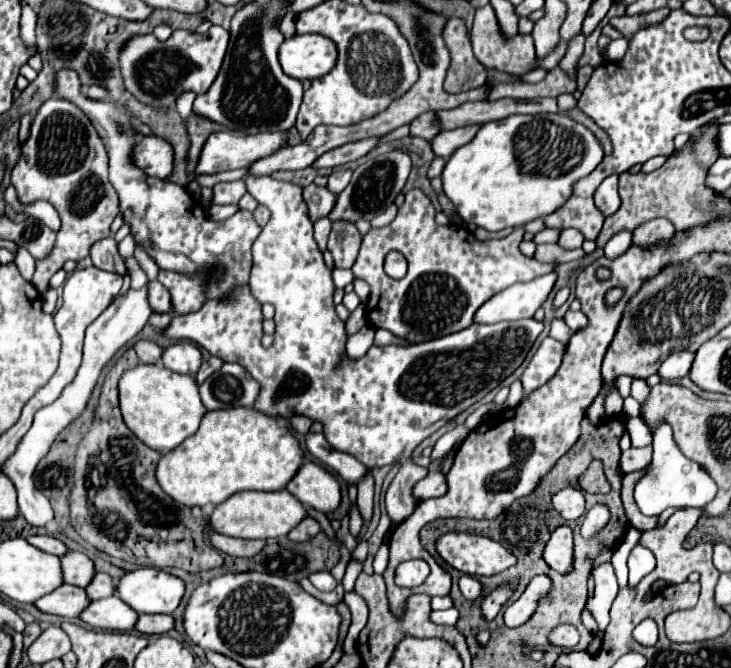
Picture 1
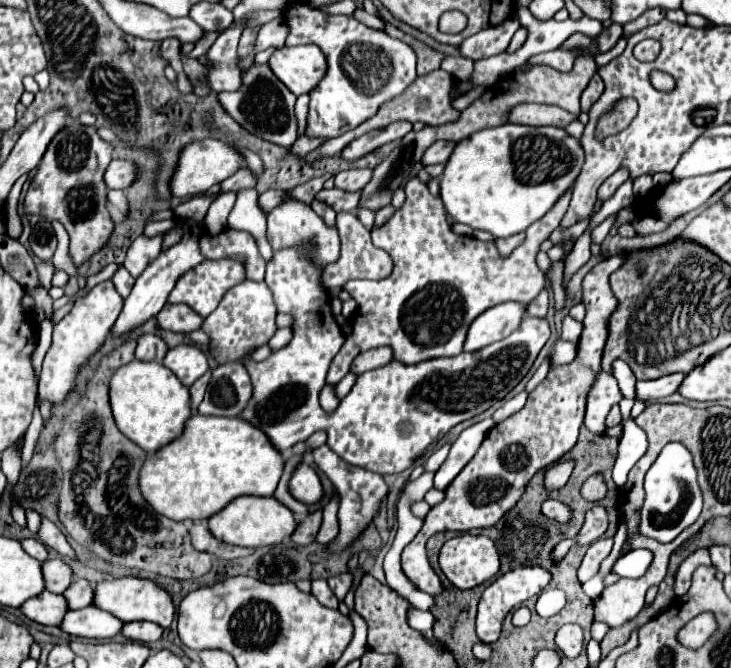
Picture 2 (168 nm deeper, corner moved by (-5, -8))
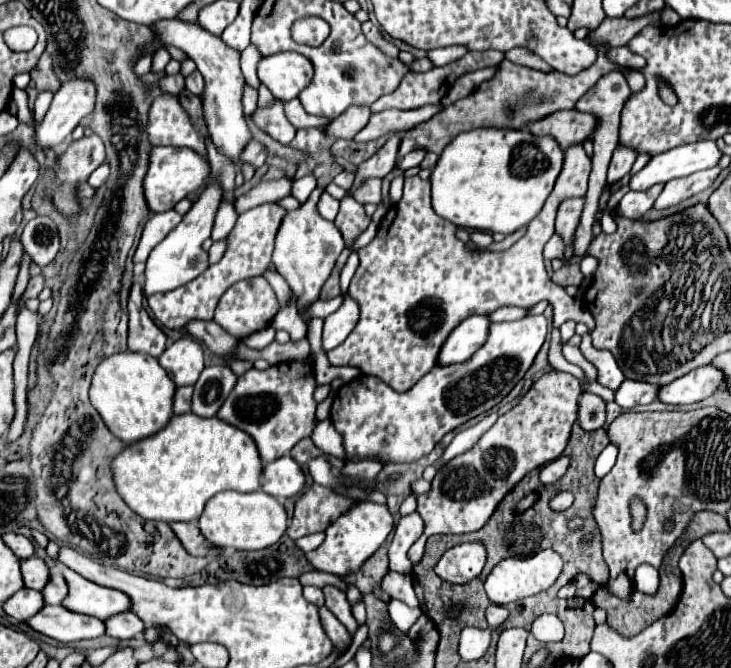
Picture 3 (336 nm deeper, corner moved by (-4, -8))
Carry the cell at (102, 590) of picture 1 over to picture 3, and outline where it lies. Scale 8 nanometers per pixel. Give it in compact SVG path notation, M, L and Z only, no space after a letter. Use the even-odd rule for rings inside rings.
M57 571L51 573L51 577L41 593L43 593L45 605L61 605L61 601L67 595L67 585L65 585L65 579L61 577L61 573L57 573Z

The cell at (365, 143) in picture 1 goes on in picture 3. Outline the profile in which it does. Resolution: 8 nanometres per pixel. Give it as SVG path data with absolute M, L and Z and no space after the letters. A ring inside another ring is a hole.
M423 105L415 111L399 111L389 109L383 113L373 113L369 123L355 135L355 141L371 141L385 133L397 133L397 131L409 131L415 125L431 119L435 113L439 113L443 105Z

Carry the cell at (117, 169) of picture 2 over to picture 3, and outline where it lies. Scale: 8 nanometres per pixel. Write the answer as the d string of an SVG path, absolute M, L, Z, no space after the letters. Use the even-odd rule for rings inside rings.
M103 163L101 167L97 167L93 173L91 173L91 177L89 177L89 185L91 187L95 187L95 189L99 189L105 181L107 181L107 177L109 177L109 165L107 163Z

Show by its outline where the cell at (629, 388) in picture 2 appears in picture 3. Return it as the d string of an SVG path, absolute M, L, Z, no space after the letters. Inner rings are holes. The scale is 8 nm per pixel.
M585 335L583 339L585 339L585 343L581 345L581 353L583 353L583 357L585 357L587 361L591 361L591 365L597 367L597 381L599 381L603 387L615 391L615 389L623 383L623 379L625 379L623 373L621 373L621 369L617 367L615 357L611 355L611 351L595 349L595 347L591 345L591 337L589 337L589 335Z

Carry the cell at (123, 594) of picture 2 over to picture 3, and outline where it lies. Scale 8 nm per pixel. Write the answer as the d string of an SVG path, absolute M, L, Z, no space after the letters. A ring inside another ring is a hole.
M49 541L47 547L47 555L57 563L57 567L61 569L65 581L67 581L67 597L63 599L63 607L73 611L73 613L81 613L81 615L91 615L97 619L107 619L111 615L123 613L129 609L131 601L125 593L115 591L115 589L103 589L101 585L81 577L79 573L75 573L73 569L67 569L61 561L57 561L59 557L59 545L55 541Z

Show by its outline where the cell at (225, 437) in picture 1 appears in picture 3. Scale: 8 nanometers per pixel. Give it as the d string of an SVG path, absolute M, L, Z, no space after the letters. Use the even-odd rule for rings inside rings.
M193 413L173 415L163 433L127 445L111 463L111 473L119 497L143 519L189 521L195 523L205 503L219 491L231 489L251 493L259 489L261 459L255 441L217 417L197 417Z

